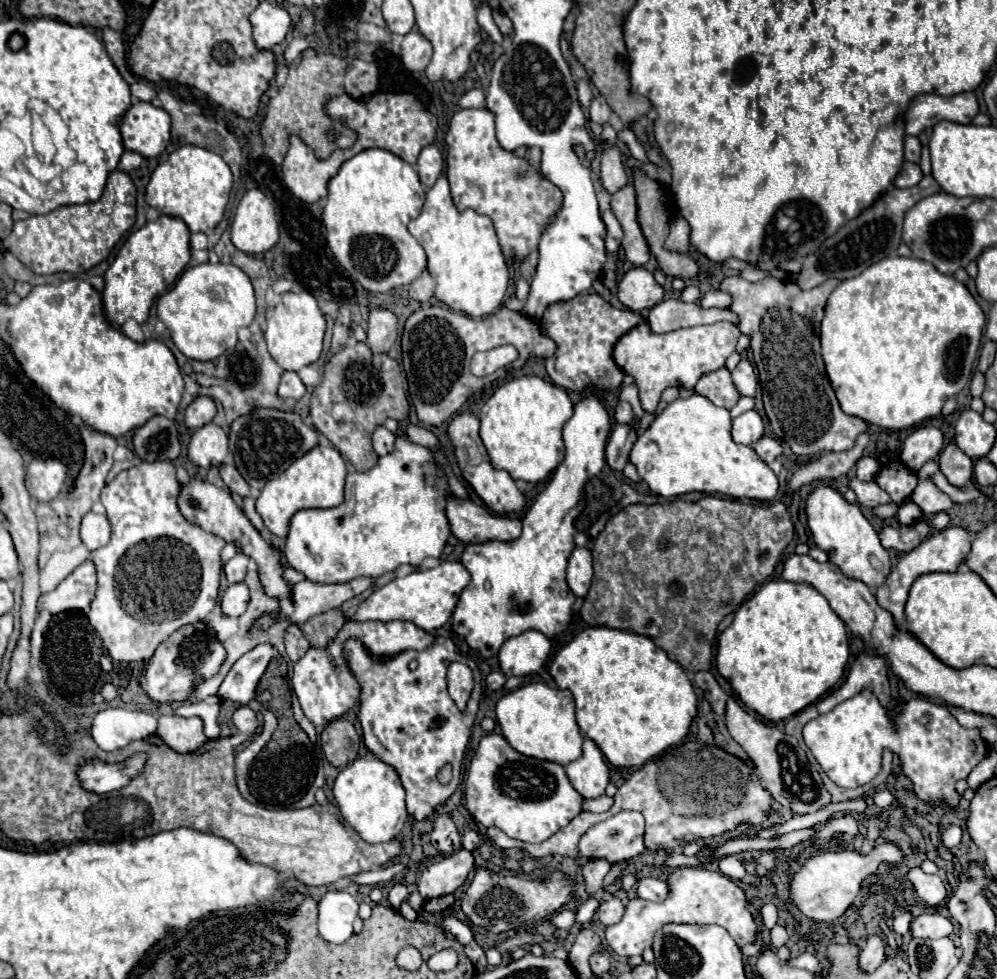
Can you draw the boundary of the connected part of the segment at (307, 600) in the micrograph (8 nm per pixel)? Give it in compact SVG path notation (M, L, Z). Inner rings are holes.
M358 577L344 583L314 583L314 581L300 581L292 587L292 601L294 601L294 613L288 617L292 623L304 623L310 617L324 613L328 609L340 607L344 601L352 599L354 595L360 595L368 587L376 583L374 577Z

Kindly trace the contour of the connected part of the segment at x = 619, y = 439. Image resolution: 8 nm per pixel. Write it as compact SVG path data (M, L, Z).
M614 425L606 445L606 461L612 469L622 471L628 463L628 455L632 445L636 443L636 431L630 425Z

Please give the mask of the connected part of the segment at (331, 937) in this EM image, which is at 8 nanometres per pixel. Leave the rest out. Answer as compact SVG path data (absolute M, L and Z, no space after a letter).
M328 891L318 903L318 931L334 945L352 937L352 923L358 915L358 901L348 891Z

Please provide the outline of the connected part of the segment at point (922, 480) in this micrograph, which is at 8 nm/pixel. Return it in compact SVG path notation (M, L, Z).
M930 461L928 465L923 465L917 474L918 485L916 485L914 493L912 493L912 501L924 511L926 517L930 517L934 513L940 513L940 511L948 511L954 505L950 495L940 491L932 481L932 475L938 471L937 461Z

